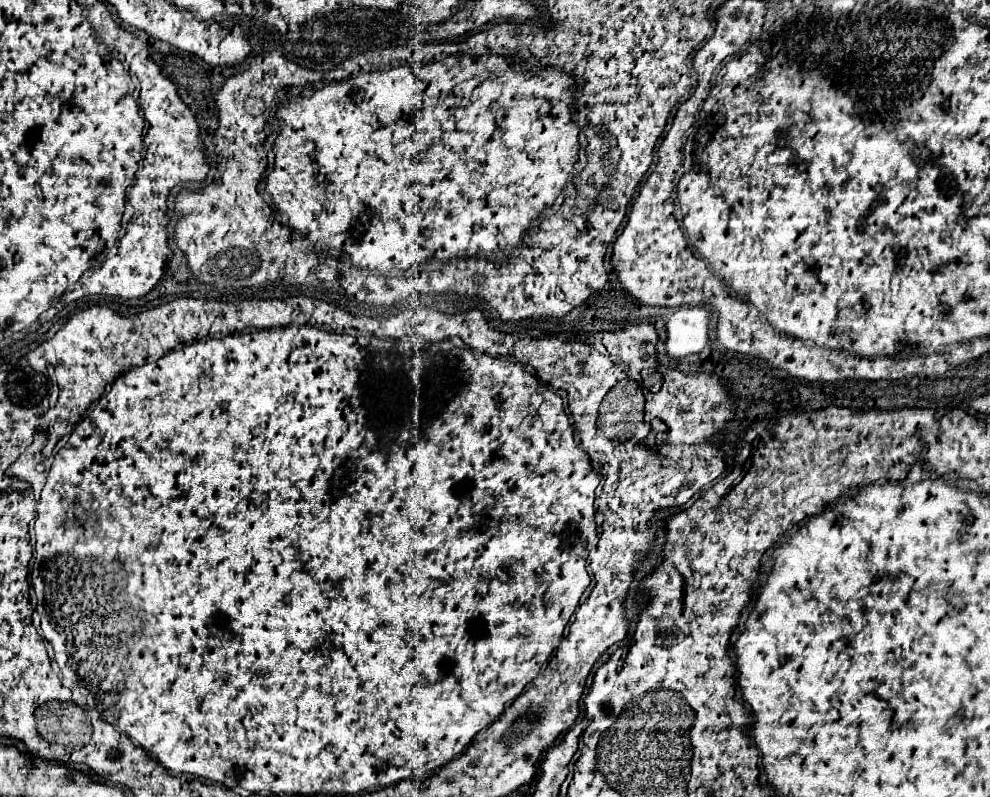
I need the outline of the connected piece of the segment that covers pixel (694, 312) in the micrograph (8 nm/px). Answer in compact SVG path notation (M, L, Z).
M679 308L667 320L665 354L669 358L685 358L699 354L707 346L709 312L703 308Z

